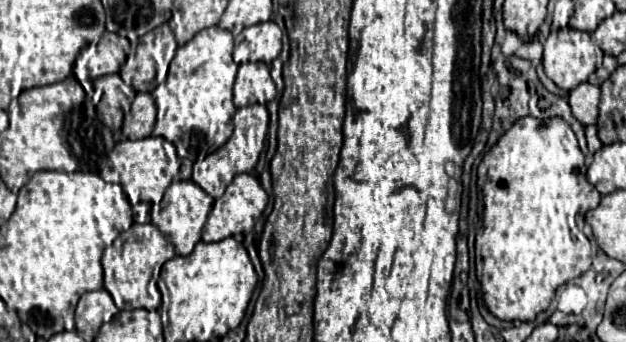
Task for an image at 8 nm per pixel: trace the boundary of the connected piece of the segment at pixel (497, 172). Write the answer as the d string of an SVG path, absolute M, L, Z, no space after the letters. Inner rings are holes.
M523 117L487 151L477 169L483 195L482 230L475 241L477 279L489 311L503 321L533 321L554 299L559 285L577 279L592 265L591 245L583 233L587 209L595 209L601 195L587 180L585 157L571 127L561 119Z

